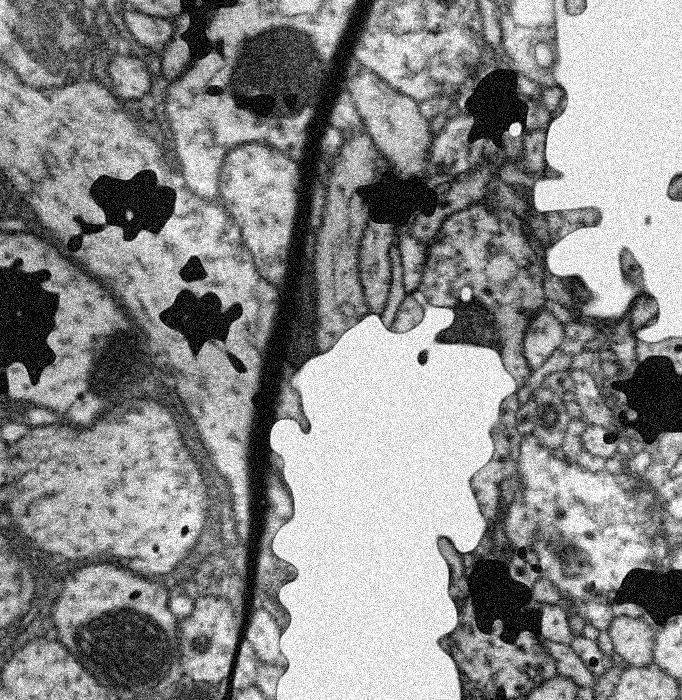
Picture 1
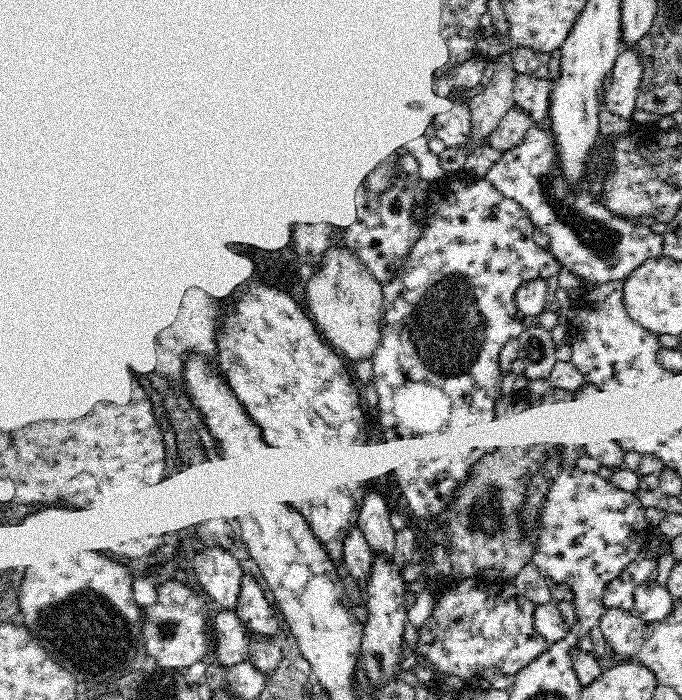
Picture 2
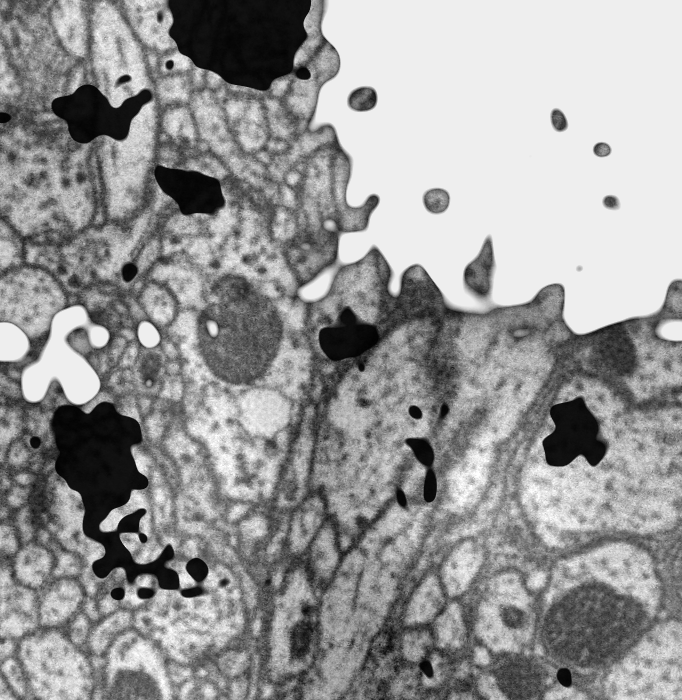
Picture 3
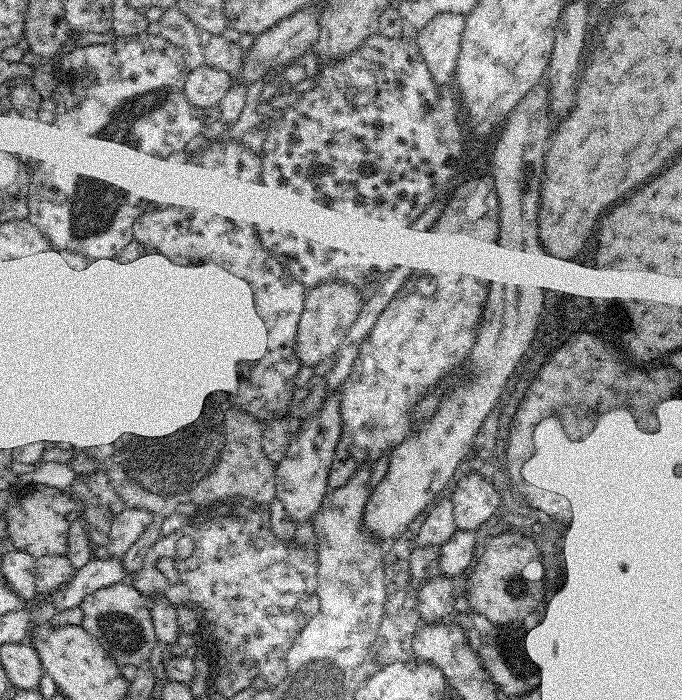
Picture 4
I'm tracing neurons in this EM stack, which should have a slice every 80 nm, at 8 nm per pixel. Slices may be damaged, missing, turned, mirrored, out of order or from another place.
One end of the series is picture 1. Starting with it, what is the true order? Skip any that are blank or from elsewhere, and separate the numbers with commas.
1, 3, 2, 4

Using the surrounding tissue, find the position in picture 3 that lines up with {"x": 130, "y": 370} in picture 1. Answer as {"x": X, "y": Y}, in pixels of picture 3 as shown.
{"x": 601, "y": 346}

